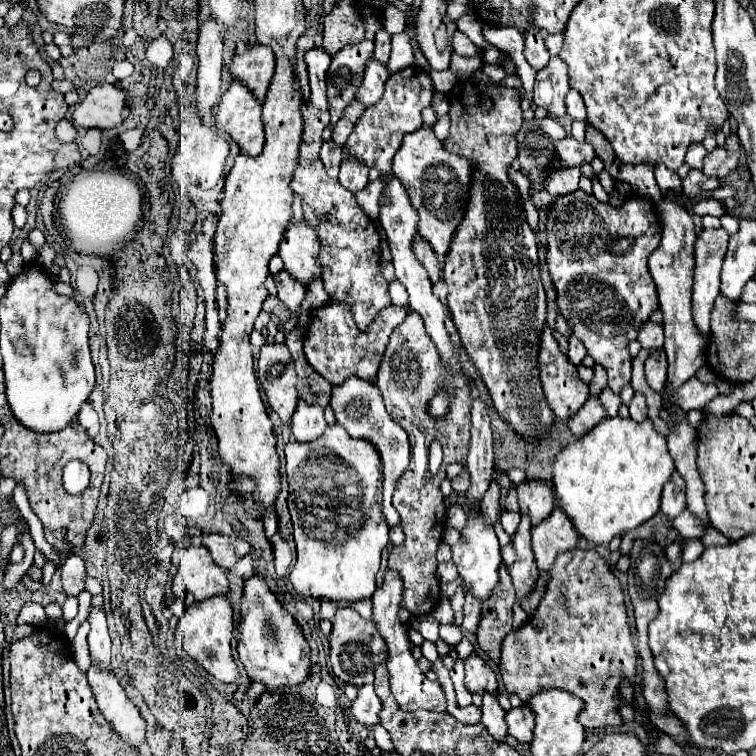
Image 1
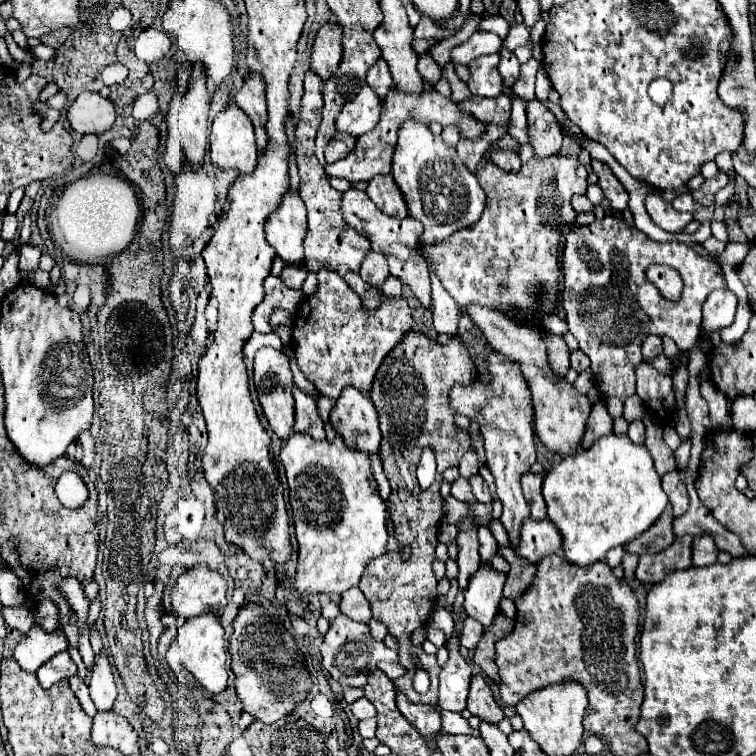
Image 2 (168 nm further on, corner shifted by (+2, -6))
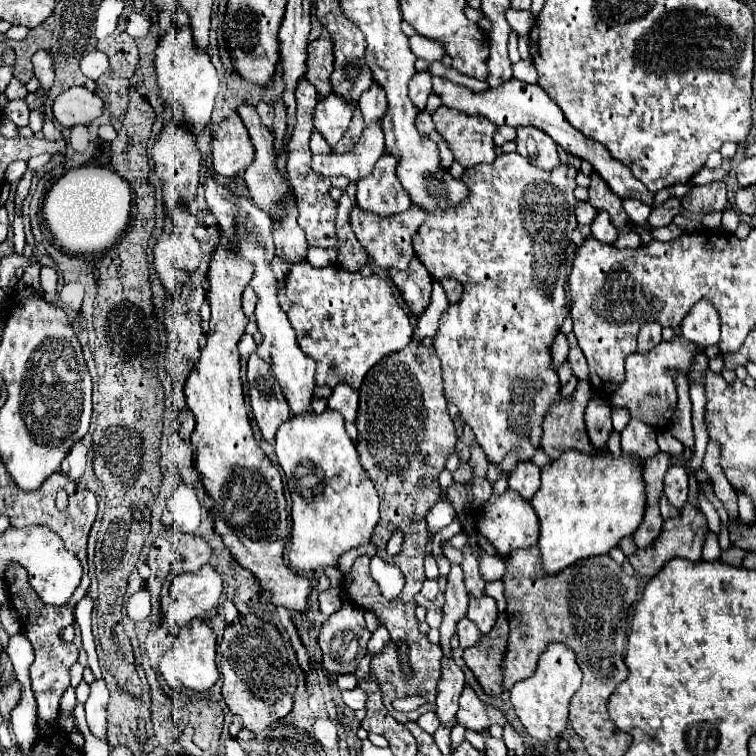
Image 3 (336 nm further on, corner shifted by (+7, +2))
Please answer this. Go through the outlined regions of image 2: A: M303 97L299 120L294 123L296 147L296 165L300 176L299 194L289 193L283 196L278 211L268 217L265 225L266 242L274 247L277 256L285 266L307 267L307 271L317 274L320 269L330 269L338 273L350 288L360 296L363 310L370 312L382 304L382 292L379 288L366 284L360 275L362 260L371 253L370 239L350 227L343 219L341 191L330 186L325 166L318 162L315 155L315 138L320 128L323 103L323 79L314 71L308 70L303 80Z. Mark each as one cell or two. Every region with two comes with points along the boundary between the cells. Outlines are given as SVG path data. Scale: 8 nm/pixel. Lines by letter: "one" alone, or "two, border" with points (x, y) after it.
A: two, border (299, 194), (305, 207), (307, 226), (303, 240), (303, 264)

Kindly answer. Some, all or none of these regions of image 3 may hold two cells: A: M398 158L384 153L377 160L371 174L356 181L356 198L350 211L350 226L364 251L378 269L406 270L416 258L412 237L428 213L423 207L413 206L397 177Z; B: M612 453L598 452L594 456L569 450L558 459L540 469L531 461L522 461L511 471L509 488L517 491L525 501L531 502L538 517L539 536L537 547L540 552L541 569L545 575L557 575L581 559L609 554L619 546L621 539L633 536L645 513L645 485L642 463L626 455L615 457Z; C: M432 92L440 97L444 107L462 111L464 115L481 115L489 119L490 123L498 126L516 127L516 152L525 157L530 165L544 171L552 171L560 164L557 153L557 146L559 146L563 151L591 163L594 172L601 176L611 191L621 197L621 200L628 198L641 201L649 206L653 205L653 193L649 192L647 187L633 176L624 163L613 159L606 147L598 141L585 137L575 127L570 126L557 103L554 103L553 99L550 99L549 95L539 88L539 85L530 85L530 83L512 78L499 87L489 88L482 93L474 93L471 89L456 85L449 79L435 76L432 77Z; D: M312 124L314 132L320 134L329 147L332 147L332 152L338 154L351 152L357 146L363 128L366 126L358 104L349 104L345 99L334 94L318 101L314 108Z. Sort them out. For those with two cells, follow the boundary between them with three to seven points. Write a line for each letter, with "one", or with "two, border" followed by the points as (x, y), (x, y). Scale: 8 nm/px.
A: two, border (355, 202), (363, 210), (380, 216), (389, 216), (412, 207)
B: two, border (541, 469), (539, 471), (539, 486), (530, 498), (530, 501)
C: two, border (517, 128), (519, 126), (534, 126), (542, 130), (557, 145)
D: two, border (357, 107), (352, 112), (347, 128), (334, 147)

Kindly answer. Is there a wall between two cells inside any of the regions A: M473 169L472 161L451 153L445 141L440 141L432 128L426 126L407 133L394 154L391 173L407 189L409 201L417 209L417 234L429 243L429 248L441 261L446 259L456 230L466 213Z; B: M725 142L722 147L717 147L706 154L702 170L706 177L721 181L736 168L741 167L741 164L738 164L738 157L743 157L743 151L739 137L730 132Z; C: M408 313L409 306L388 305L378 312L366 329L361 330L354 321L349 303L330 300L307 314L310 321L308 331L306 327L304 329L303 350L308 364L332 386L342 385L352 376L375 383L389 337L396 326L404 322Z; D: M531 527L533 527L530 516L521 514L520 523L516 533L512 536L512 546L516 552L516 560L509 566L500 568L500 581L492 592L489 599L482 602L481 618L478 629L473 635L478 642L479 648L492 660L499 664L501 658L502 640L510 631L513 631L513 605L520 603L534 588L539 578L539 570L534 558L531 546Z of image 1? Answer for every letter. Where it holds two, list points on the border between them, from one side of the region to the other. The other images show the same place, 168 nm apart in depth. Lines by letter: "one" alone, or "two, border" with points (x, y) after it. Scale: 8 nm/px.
A: one
B: one
C: one
D: two, border (507, 566), (508, 576), (511, 579), (517, 601)

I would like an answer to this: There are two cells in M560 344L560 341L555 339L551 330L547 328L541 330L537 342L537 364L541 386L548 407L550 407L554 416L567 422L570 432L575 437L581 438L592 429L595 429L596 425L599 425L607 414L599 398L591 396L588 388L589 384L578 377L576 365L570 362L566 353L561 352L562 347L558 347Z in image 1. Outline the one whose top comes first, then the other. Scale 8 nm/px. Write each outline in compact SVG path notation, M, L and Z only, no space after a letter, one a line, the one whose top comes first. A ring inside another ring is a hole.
M547 328L541 330L541 335L537 342L537 364L542 390L544 390L548 407L550 407L556 418L567 422L570 417L578 413L591 394L588 388L589 384L578 377L576 365L570 362L566 353L561 352L562 347L558 347L560 344L560 341L555 339L551 330Z
M590 396L578 413L567 420L567 426L575 437L581 438L595 429L606 416L606 410L599 398Z

